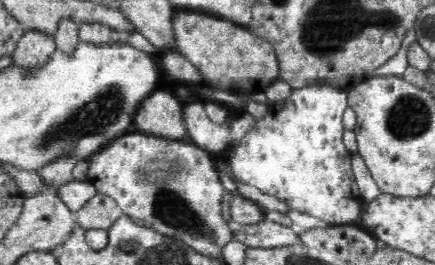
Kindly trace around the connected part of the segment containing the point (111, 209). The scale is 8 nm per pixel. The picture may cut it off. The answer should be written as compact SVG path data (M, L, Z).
M98 193L87 201L85 207L75 212L75 221L85 230L108 229L123 215L123 210L113 198Z

